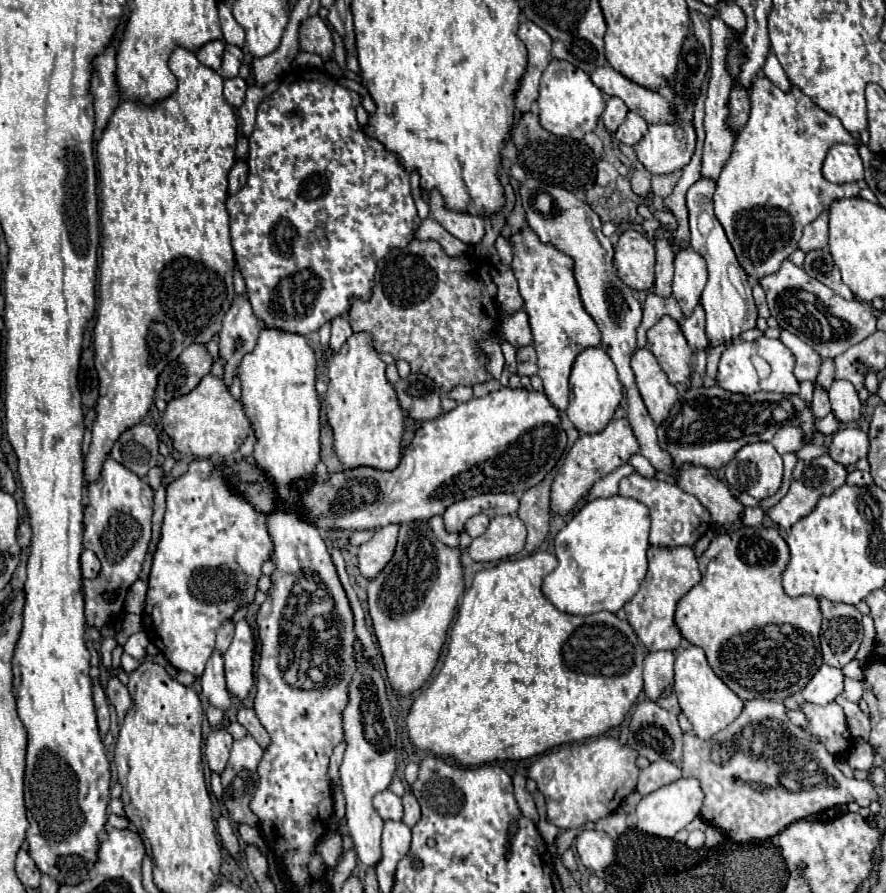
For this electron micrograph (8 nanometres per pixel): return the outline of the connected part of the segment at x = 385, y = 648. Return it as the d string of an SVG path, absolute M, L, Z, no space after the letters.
M426 522L402 524L394 558L368 586L374 634L384 656L388 682L398 696L410 696L432 676L462 592L458 548L444 546Z

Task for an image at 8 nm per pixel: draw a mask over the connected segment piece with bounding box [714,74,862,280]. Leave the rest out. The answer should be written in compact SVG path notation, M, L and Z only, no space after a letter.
M756 74L750 86L748 122L736 134L732 154L722 166L714 192L714 214L726 230L738 262L752 280L760 280L766 274L778 272L782 260L786 260L798 248L802 228L810 224L820 212L824 212L832 200L858 196L862 186L848 184L846 188L842 188L822 176L824 156L828 148L836 142L858 144L858 140L854 140L854 136L844 130L836 116L820 110L820 106L816 106L812 98L808 98L798 86L792 86L788 92L784 92L766 76Z

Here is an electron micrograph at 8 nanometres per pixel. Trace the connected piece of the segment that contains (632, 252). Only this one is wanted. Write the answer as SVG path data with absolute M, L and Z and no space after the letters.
M628 230L620 236L614 250L614 266L618 276L630 288L644 292L644 236L636 230Z

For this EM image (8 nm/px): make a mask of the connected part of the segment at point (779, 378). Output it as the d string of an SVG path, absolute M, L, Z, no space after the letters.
M758 338L754 342L738 342L730 344L720 356L718 364L718 384L734 394L754 394L754 392L782 392L782 394L798 394L800 384L792 374L796 360L792 352L780 342L772 338Z

